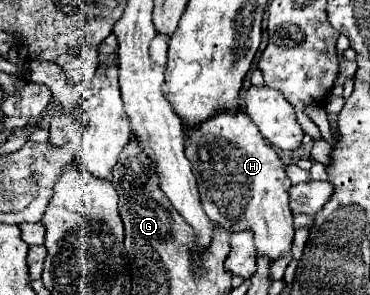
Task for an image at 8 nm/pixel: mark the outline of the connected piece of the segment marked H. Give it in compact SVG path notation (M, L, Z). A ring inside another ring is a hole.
M242 109L234 113L214 113L210 119L202 121L194 129L188 129L188 141L186 141L186 157L192 161L192 173L198 179L198 189L202 197L202 207L206 215L220 223L222 227L230 231L242 231L250 229L254 233L256 251L276 261L284 251L290 249L292 237L294 237L294 225L292 225L292 211L288 207L290 203L290 179L286 175L286 167L276 153L276 149L262 137L258 125L250 119L248 113Z

